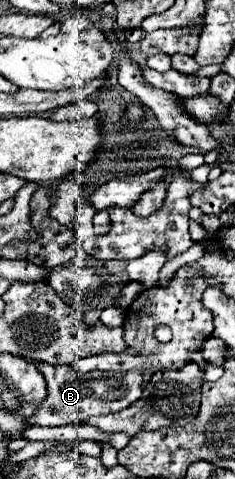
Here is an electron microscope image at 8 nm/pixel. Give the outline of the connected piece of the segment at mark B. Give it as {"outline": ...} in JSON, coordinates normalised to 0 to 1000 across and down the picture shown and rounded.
{"outline":[[[157,758],[157,770],[166,770],[166,779],[183,779],[183,787],[200,795],[209,825],[183,837],[174,858],[157,858],[157,866],[123,875],[123,883],[149,883],[149,887],[234,891],[234,887],[294,887],[319,879],[362,879],[396,866],[464,866],[464,862],[515,858],[523,850],[549,850],[574,833],[600,829],[609,775],[336,779],[302,762],[217,766],[217,758]]]}

